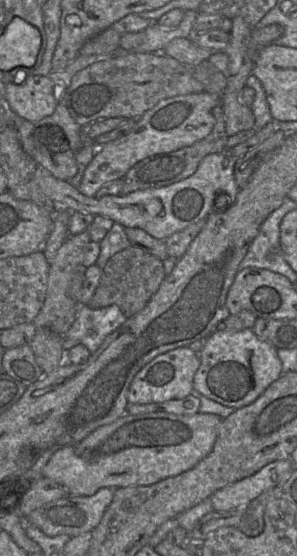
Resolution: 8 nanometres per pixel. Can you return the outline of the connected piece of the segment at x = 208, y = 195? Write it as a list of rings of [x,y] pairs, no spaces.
[[[225,149],[205,156],[190,177],[162,188],[134,191],[127,195],[87,197],[68,181],[55,178],[48,170],[37,166],[34,181],[42,193],[56,205],[70,212],[100,215],[120,223],[125,228],[140,228],[154,238],[166,240],[186,227],[206,219],[212,211],[221,211],[235,201],[239,192],[234,177],[237,158]]]

